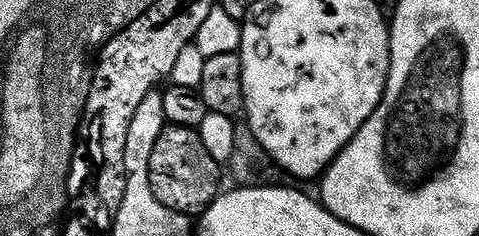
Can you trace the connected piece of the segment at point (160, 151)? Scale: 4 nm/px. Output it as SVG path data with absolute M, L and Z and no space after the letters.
M167 123L159 131L155 147L151 147L149 182L155 199L159 199L163 207L171 207L175 211L190 215L200 214L217 198L222 188L221 173L223 177L222 166L215 159L211 159L196 128Z

